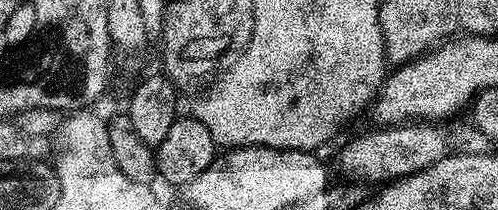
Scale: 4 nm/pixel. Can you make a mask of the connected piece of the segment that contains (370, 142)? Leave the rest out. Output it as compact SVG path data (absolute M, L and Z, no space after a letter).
M407 122L393 126L378 126L375 132L366 132L355 140L350 140L342 148L338 160L342 163L342 172L347 181L365 182L372 186L381 182L400 180L411 176L451 155L451 137L441 132L434 122Z

